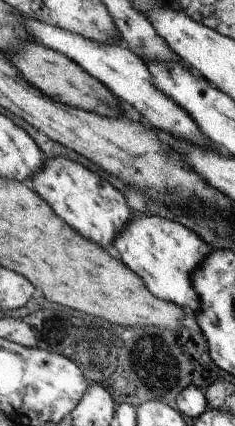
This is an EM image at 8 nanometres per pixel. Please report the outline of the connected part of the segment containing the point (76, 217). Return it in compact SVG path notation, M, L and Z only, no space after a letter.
M65 156L52 157L47 159L46 166L37 175L31 177L35 191L75 227L75 231L83 231L87 239L95 239L102 247L112 249L115 238L129 225L131 221L131 210L125 197L111 187L108 181L103 181L97 177L97 173L85 169L76 162L69 161Z

